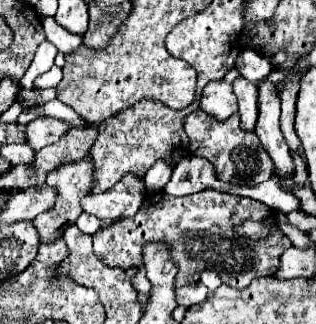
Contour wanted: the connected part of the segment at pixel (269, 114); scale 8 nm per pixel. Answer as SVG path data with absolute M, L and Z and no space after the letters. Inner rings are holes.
M270 78L258 80L258 122L254 130L264 144L266 152L272 156L272 162L276 166L278 176L286 176L294 172L294 162L290 156L290 148L284 142L282 130L280 130L280 98L276 84L270 82Z

